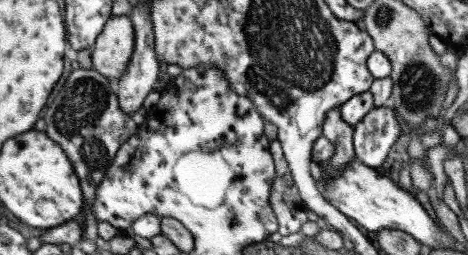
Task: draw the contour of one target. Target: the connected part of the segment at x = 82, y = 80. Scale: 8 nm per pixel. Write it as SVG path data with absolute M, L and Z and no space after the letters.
M94 69L72 70L58 89L52 89L40 119L44 121L44 133L56 141L68 157L84 197L85 228L82 239L97 239L97 220L91 213L91 201L104 173L107 172L116 150L128 137L136 133L137 127L146 121L146 110L141 105L135 112L126 115L117 103L114 82L106 79Z

